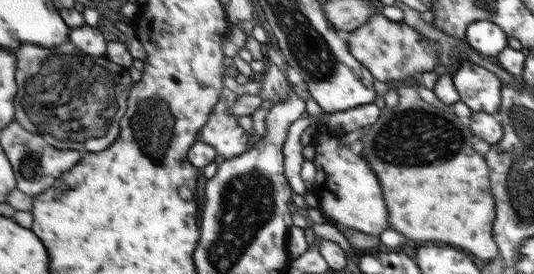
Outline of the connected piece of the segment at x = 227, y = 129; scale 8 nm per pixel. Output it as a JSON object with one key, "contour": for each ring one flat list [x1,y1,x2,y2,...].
{"contour":[[227,88,221,89,215,109,199,131,199,141,213,147,215,154,224,159,243,154,247,145,245,131,239,127,235,114,229,111,235,99,235,92,231,93]]}

